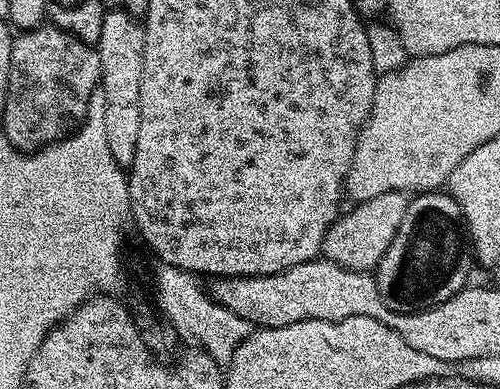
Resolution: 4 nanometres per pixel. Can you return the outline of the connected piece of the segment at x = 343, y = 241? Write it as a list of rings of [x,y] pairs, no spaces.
[[[385,193],[376,195],[367,201],[359,201],[332,222],[329,231],[324,235],[321,256],[333,265],[351,269],[357,273],[370,273],[377,270],[380,259],[388,247],[392,247],[392,239],[396,239],[396,231],[400,231],[400,223],[406,214],[408,197],[405,193]]]

